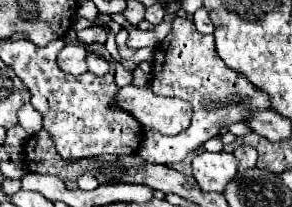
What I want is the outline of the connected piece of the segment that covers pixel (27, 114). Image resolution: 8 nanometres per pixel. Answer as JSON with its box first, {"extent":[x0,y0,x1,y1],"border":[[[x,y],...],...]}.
{"extent":[17,104,43,136],"border":[[[25,104],[25,106],[19,110],[17,118],[19,118],[19,124],[25,128],[25,132],[31,134],[31,136],[37,134],[37,132],[43,128],[41,114],[39,114],[31,104]]]}

